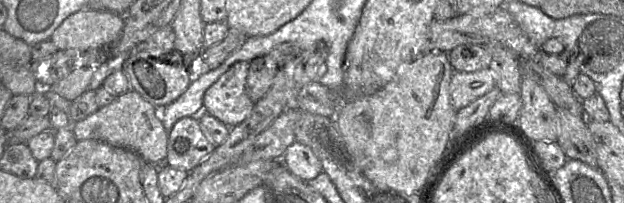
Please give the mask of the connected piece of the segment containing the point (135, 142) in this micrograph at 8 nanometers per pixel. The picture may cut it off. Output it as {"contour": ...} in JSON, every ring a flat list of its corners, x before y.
{"contour":[[131,90,117,96,112,103,100,108,86,119,72,123,72,131,77,141,100,140,132,150,146,162,157,164,166,159,168,145,168,132,161,121,160,111,161,109]]}

